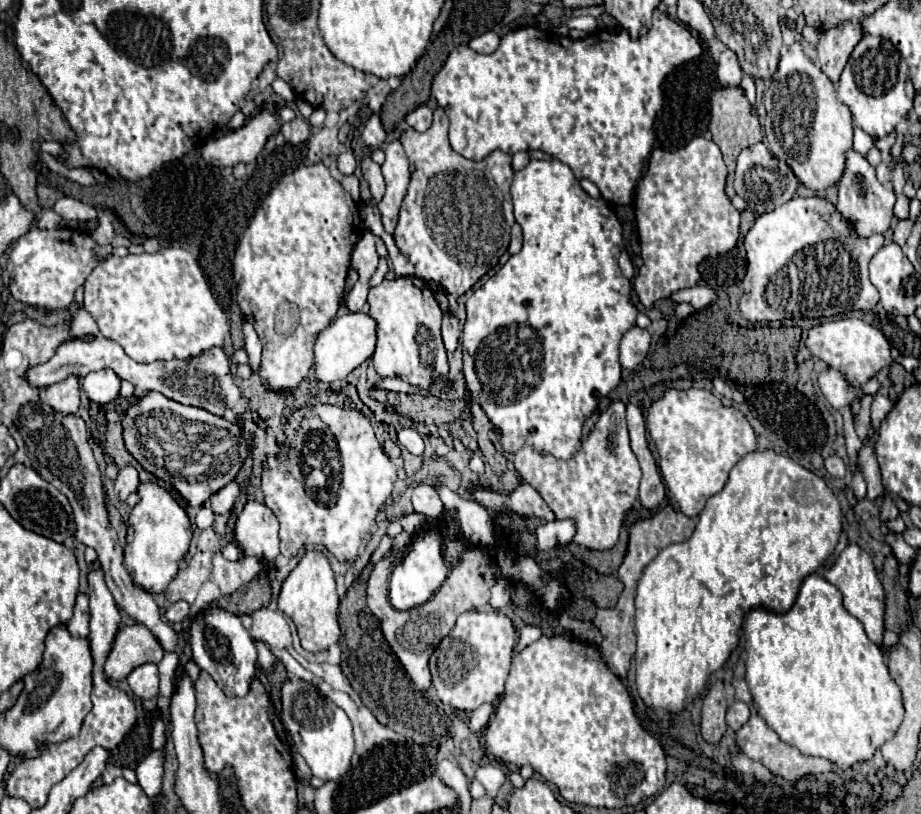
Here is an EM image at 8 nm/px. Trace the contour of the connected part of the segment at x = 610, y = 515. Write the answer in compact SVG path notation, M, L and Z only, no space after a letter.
M616 400L600 414L596 428L582 442L580 452L572 460L556 460L542 456L532 448L522 448L514 456L514 468L550 506L558 520L574 518L578 532L574 542L590 550L608 550L618 542L624 514L638 500L640 466L628 440L626 404Z

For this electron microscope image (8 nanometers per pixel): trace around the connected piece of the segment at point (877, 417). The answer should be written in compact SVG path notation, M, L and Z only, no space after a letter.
M876 394L876 396L874 396L872 416L870 416L870 428L872 428L872 430L878 430L878 428L880 428L882 420L884 420L886 414L892 410L892 406L894 406L894 404L892 404L886 396L882 396L882 394Z

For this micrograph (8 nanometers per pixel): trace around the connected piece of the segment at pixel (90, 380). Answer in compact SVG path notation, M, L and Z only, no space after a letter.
M110 368L90 372L82 380L84 394L90 398L90 402L96 402L100 406L118 398L118 388L120 388L120 378L116 376L116 372L110 372Z

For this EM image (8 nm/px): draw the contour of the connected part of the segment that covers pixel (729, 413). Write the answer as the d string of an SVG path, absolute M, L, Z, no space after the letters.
M668 390L650 406L646 424L660 454L664 484L690 518L698 516L706 500L724 488L732 466L756 450L756 434L746 416L732 406L724 406L708 390Z

